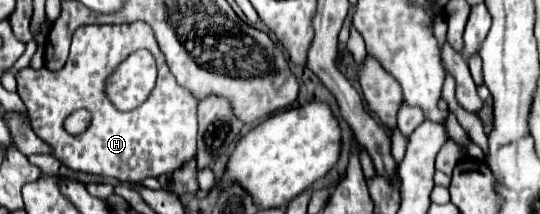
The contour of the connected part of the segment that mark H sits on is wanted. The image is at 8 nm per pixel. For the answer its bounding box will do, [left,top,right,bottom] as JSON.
[16,22,196,182]

